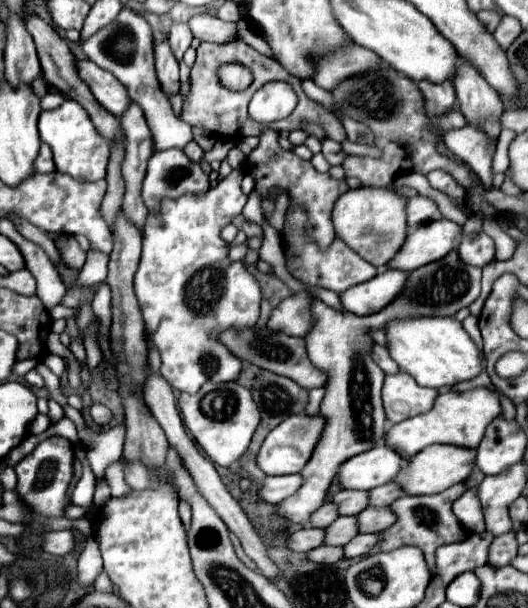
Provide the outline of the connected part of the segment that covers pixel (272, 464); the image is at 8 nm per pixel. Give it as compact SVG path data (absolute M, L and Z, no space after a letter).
M291 415L283 423L279 423L263 441L259 455L257 455L257 465L265 475L291 475L299 473L301 467L309 461L309 455L313 447L317 445L317 435L321 435L321 417L309 417L309 415Z

